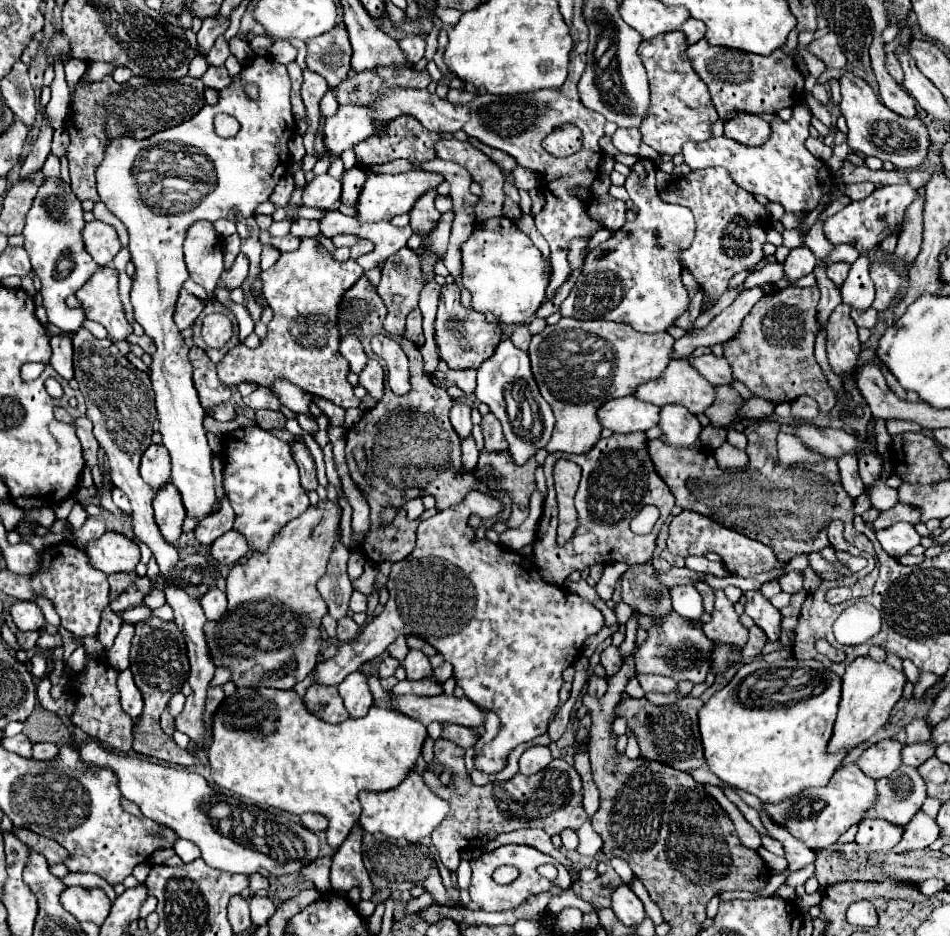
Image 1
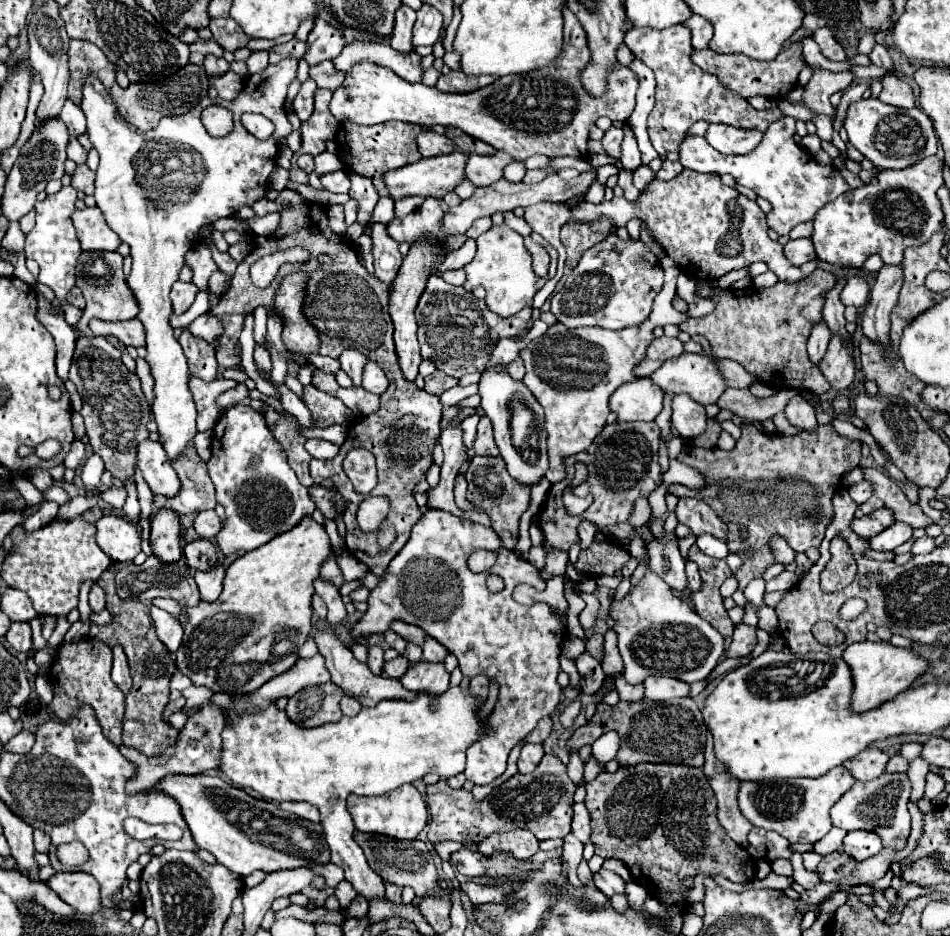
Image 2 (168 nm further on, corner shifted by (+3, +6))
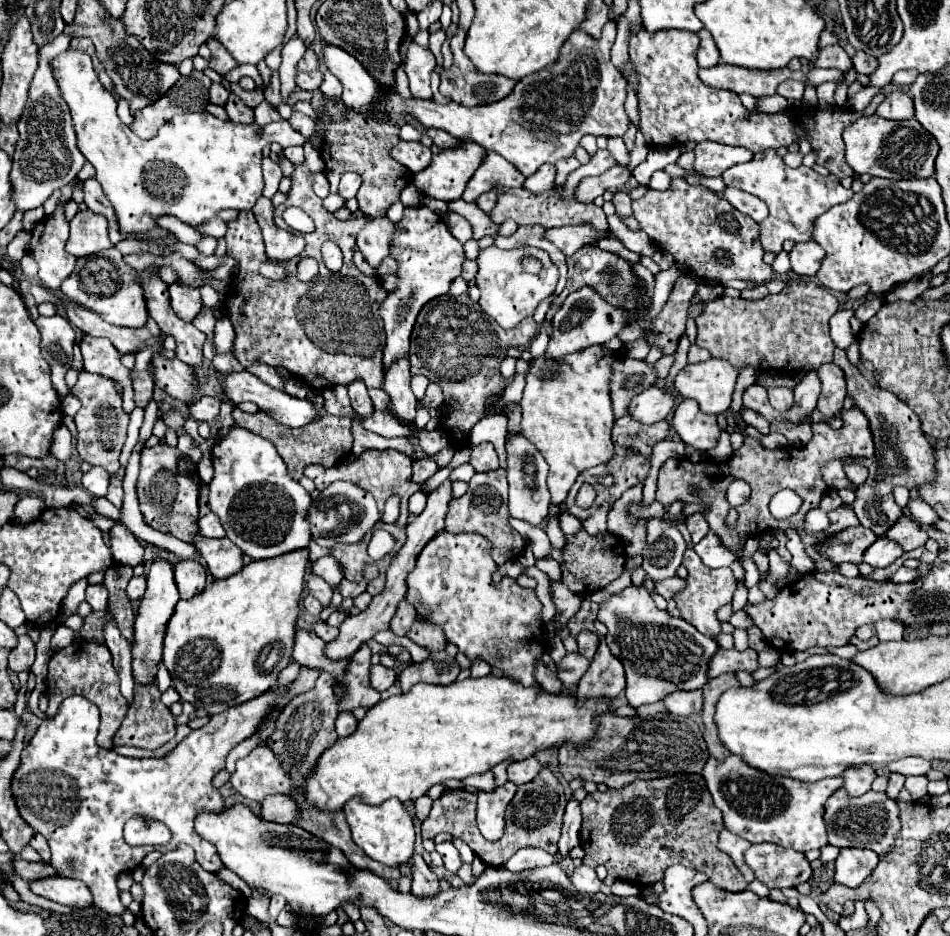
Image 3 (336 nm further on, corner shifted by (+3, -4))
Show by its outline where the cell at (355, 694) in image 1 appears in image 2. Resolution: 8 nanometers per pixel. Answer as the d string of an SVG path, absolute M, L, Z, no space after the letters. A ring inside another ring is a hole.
M344 696L340 706L342 706L342 714L344 716L356 716L360 712L360 708L362 708L362 704L356 698L352 698L352 696Z

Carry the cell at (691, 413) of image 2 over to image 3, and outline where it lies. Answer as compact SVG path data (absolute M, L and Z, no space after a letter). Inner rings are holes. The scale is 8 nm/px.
M682 400L674 410L674 430L682 442L696 450L712 450L720 438L720 426L714 414L704 414L694 400Z

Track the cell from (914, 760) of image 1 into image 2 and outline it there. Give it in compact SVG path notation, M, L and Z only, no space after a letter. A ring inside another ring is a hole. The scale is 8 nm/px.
M894 754L894 756L890 758L888 766L886 766L886 772L906 772L906 770L908 770L908 764L910 764L910 762L908 762L904 756Z

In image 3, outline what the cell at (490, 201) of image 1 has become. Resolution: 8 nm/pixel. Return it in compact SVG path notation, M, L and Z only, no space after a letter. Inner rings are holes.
M402 140L390 150L390 156L404 168L408 168L412 174L424 170L432 160L430 148L422 146L420 142L402 142Z

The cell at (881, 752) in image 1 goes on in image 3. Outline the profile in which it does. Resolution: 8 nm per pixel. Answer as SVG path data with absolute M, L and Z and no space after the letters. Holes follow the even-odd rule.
M850 766L850 770L842 772L844 778L844 790L848 792L848 796L862 796L870 790L872 780L876 778L876 772L872 766Z

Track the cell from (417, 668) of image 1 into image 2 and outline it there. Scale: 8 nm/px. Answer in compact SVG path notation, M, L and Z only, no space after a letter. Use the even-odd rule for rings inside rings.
M396 656L394 660L390 660L390 662L384 664L384 672L386 672L390 678L400 678L402 674L406 674L408 668L410 668L410 662L408 662L408 658L404 658L404 656Z

